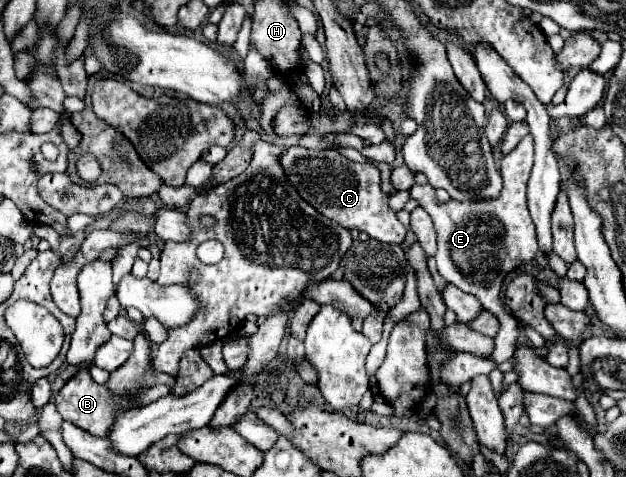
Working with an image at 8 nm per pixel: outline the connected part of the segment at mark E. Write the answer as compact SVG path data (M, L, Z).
M529 134L517 144L513 152L503 156L499 168L503 176L503 190L497 200L481 200L481 202L449 200L447 204L441 204L435 196L435 188L429 184L415 184L409 190L409 196L415 198L433 218L437 230L435 260L439 274L447 282L461 288L463 292L477 296L481 306L499 318L499 332L495 336L495 350L491 354L495 364L501 364L513 356L513 344L517 344L519 338L517 320L503 308L499 300L501 282L511 270L531 262L537 254L535 224L529 216L525 198L529 172L533 168L533 156L535 156L535 140Z

